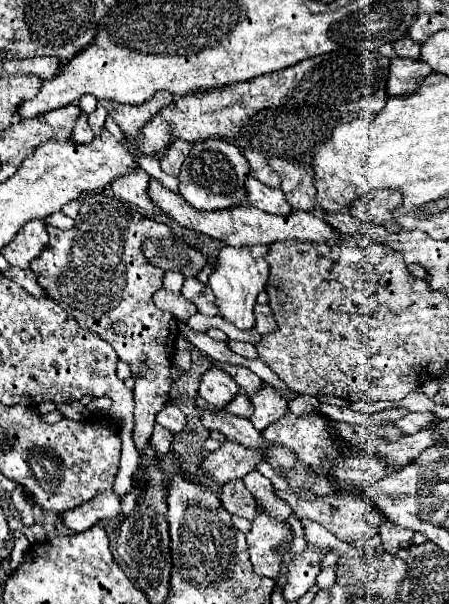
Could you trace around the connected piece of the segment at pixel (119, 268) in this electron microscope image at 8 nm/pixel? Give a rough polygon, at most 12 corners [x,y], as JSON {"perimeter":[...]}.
{"perimeter":[[95,193],[29,265],[135,377],[147,447],[171,389],[175,315],[141,243],[165,223]]}

